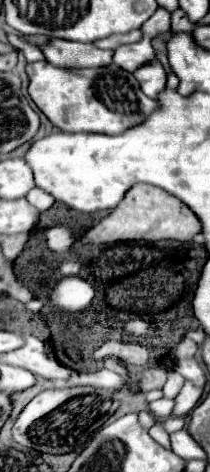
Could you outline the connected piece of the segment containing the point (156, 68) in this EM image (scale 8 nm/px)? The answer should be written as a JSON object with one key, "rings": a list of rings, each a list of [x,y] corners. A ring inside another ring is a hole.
{"rings":[[[158,61],[156,65],[144,65],[144,69],[136,69],[134,75],[142,91],[152,99],[156,99],[166,89],[166,73]]]}

